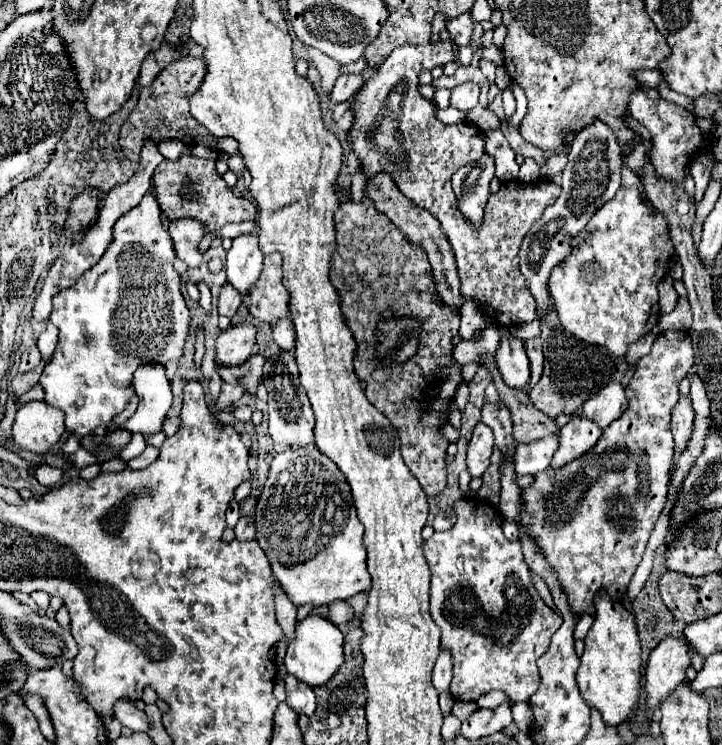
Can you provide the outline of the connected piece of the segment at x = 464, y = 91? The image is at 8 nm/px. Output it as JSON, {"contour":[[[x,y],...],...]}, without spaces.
{"contour":[[[473,82],[459,84],[457,88],[451,90],[451,106],[461,112],[473,110],[477,106],[477,102],[479,102],[479,86]]]}

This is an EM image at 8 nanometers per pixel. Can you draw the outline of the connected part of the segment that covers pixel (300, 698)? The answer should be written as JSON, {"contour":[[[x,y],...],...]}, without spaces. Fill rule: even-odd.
{"contour":[[[291,674],[285,676],[285,684],[287,684],[287,700],[285,702],[297,714],[311,714],[311,712],[315,712],[315,694],[313,694],[311,686],[307,686],[305,682],[297,680]]]}

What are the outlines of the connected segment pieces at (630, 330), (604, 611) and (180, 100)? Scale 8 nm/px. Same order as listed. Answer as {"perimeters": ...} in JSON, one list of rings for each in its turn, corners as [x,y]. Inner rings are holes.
{"perimeters":[[[[619,188],[615,198],[601,206],[591,218],[591,224],[573,238],[573,252],[563,266],[553,268],[551,272],[549,288],[563,328],[583,342],[599,344],[615,356],[625,356],[629,344],[637,342],[659,322],[657,284],[669,272],[673,258],[675,248],[669,240],[669,228],[663,214],[653,216],[649,206],[641,202],[637,188]]],[[[605,592],[595,598],[595,622],[585,638],[585,652],[577,670],[577,682],[581,696],[591,708],[597,708],[603,720],[617,726],[633,716],[639,704],[641,692],[641,646],[637,636],[635,614],[629,612],[621,602],[611,600]]],[[[187,56],[187,58],[181,58],[173,64],[169,64],[169,68],[165,68],[149,86],[141,88],[137,108],[129,114],[127,122],[123,122],[121,140],[119,140],[125,156],[131,162],[135,162],[135,164],[139,162],[139,154],[141,154],[145,138],[153,138],[155,142],[161,142],[165,138],[175,138],[175,140],[183,140],[189,146],[193,146],[197,142],[211,146],[211,142],[207,140],[209,132],[201,124],[197,124],[197,120],[191,116],[189,104],[187,104],[191,94],[195,94],[199,90],[199,84],[203,82],[205,74],[207,74],[205,60]]]]}

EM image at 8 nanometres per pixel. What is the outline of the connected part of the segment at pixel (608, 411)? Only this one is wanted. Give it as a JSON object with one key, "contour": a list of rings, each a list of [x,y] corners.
{"contour":[[[607,384],[599,390],[597,396],[587,400],[583,408],[579,408],[577,416],[593,420],[601,430],[605,430],[613,420],[617,420],[627,408],[627,398],[621,384]]]}

